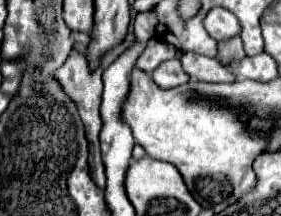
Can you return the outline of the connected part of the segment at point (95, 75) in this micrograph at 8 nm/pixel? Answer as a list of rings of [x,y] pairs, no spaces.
[[[77,49],[71,51],[71,55],[67,57],[65,65],[61,69],[57,69],[55,73],[63,85],[63,89],[67,91],[69,97],[73,97],[73,101],[79,107],[79,115],[83,119],[85,125],[85,135],[89,141],[89,169],[91,169],[91,177],[93,181],[103,187],[105,185],[105,171],[103,171],[103,161],[101,161],[101,153],[99,153],[99,131],[101,131],[101,91],[103,91],[103,81],[101,81],[101,69],[91,69],[89,61],[85,55],[81,55]]]

